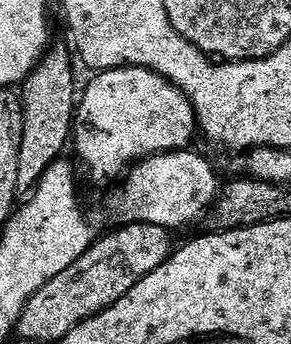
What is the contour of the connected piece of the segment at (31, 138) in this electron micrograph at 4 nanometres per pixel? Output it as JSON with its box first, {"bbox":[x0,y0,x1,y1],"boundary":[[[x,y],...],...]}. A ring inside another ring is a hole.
{"bbox":[17,43,77,192],"boundary":[[[56,43],[48,47],[47,53],[31,75],[21,85],[23,101],[23,141],[21,154],[17,154],[17,186],[19,192],[35,191],[39,180],[73,140],[75,113],[77,111],[77,88],[75,92],[75,68],[71,65],[73,52],[70,47]],[[56,47],[56,48],[55,48]],[[23,91],[23,92],[22,92]]]}

